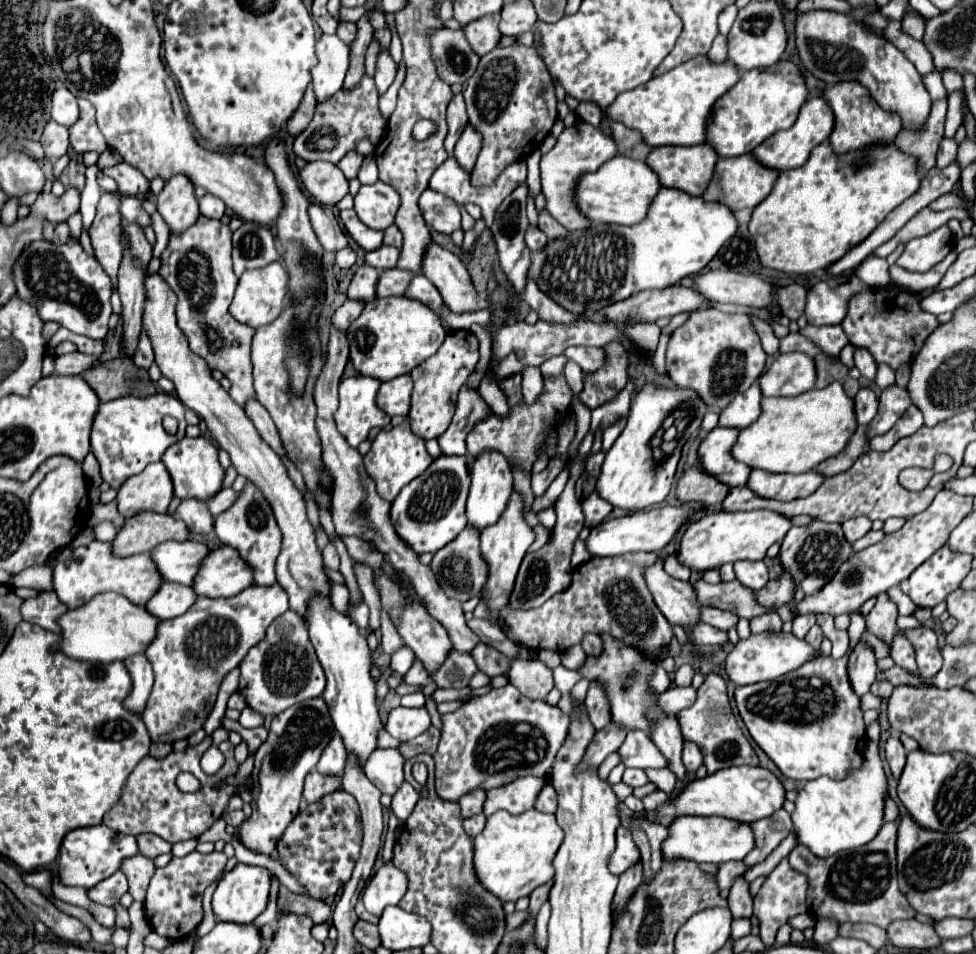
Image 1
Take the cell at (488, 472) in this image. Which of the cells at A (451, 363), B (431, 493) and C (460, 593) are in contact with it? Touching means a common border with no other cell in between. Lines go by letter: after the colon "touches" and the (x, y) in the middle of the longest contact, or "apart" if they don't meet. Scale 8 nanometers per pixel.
A: apart
B: touches (467, 495)
C: touches (473, 528)

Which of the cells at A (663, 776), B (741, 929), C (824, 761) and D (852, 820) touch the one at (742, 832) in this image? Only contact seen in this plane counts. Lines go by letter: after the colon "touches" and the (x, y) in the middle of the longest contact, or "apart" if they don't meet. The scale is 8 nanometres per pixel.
A: apart
B: apart
C: apart
D: apart

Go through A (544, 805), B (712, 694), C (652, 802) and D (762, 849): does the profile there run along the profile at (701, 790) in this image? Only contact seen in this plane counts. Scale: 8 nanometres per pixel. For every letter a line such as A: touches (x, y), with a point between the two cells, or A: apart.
A: apart
B: touches (732, 766)
C: touches (660, 806)
D: touches (766, 816)

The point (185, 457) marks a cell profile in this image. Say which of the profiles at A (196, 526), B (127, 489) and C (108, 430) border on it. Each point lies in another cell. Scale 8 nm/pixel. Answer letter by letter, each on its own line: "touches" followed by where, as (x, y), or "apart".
A: touches (194, 497)
B: touches (168, 475)
C: touches (171, 445)

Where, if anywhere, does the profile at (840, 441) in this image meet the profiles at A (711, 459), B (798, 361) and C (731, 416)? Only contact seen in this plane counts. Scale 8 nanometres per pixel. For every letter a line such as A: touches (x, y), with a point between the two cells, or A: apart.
A: touches (735, 457)
B: touches (789, 396)
C: touches (758, 416)

